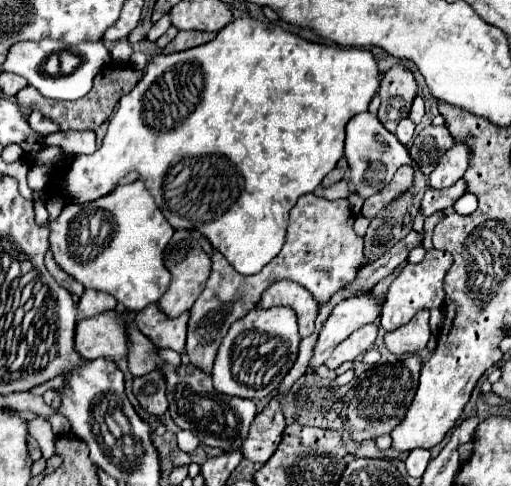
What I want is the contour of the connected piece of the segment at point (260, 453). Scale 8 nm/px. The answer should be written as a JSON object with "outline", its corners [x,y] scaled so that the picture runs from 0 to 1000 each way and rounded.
{"outline":[[[534,819],[526,835],[499,856],[491,889],[476,909],[476,938],[495,951],[519,955],[542,926],[554,885],[558,885],[554,848],[546,840],[546,823]]]}

